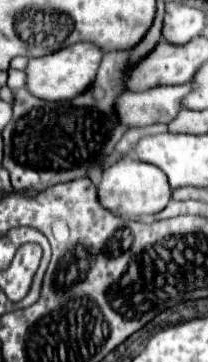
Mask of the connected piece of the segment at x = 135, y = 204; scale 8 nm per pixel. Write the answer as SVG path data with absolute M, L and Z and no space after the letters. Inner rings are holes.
M121 158L111 168L103 170L101 184L97 186L97 196L103 208L115 214L157 214L161 212L171 200L171 186L167 176L153 164L139 162L135 158Z

